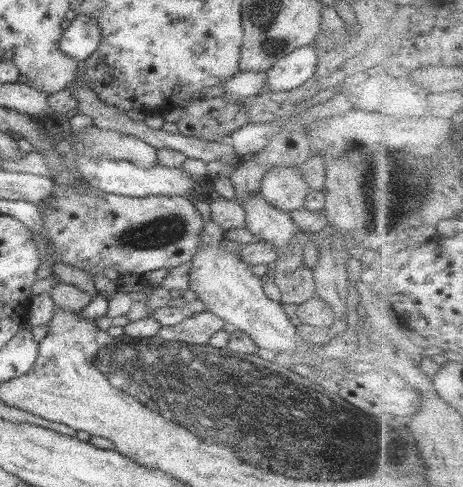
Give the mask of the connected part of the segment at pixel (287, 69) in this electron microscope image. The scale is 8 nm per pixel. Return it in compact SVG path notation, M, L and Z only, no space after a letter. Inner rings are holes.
M313 46L295 49L266 70L269 90L284 93L301 87L314 76L316 67L317 53Z

